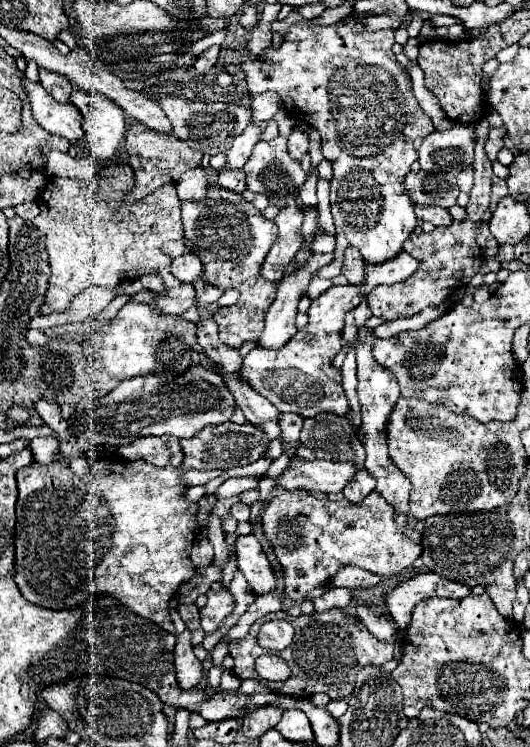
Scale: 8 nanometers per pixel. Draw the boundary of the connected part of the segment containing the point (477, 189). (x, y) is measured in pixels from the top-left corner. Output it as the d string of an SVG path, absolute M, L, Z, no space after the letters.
M481 146L481 156L477 156L473 170L475 170L475 184L473 184L473 190L469 192L471 198L465 208L467 220L463 220L463 222L453 220L451 226L436 227L431 234L421 234L421 236L411 234L407 238L407 244L403 244L405 252L423 260L423 268L419 268L419 272L415 272L415 276L407 278L404 282L391 284L391 286L375 286L369 292L369 306L373 310L373 316L381 316L385 320L409 318L427 306L439 304L455 288L467 284L467 280L479 272L479 268L483 264L483 256L481 256L481 248L475 244L477 222L483 220L483 214L489 206L491 176L493 176L491 162L487 160L483 146Z

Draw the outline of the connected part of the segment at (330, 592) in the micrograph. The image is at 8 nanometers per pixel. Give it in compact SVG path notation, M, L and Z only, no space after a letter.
M327 588L321 596L317 596L313 600L313 606L315 606L315 612L325 612L325 610L331 610L331 608L337 608L337 610L345 610L353 600L353 590L351 588Z

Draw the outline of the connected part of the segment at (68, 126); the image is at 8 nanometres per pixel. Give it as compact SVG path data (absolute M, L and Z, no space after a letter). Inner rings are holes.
M23 80L27 96L31 100L31 110L35 120L51 134L57 134L69 142L79 142L83 138L81 128L81 116L79 110L73 104L59 104L47 90L41 88L41 84L35 84L31 80Z

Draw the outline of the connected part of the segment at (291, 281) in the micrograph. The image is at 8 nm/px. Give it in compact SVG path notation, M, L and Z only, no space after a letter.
M311 252L309 258L307 258L297 270L293 270L291 274L285 274L285 276L277 282L277 298L275 298L275 302L271 304L269 312L267 312L265 332L263 332L261 338L259 338L259 344L261 344L261 346L265 346L265 348L279 348L279 346L283 346L291 336L295 336L295 332L297 332L295 316L297 316L297 304L299 304L299 300L301 300L301 296L305 296L305 292L307 292L307 288L309 288L309 282L313 280L313 276L315 276L323 266L332 262L334 258L334 253L315 254L315 252Z

